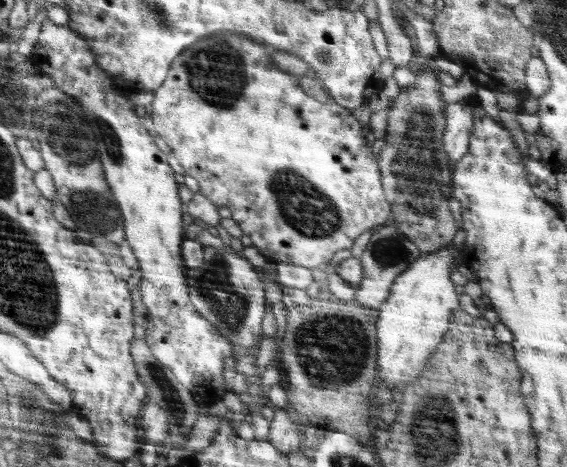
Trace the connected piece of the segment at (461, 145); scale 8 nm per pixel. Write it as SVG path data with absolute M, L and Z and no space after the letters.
M462 101L447 107L449 125L443 137L443 150L452 162L457 163L469 148L469 136L474 126L473 113Z

